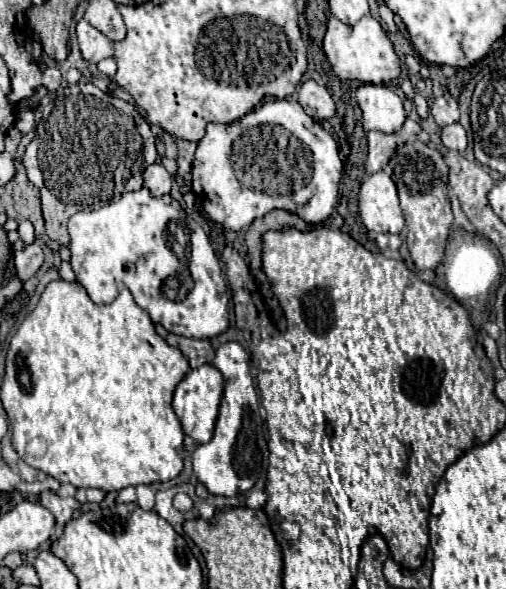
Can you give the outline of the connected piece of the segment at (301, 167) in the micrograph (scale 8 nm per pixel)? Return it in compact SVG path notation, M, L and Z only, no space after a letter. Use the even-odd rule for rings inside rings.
M273 99L261 103L259 107L255 107L245 117L241 117L231 125L217 125L217 123L207 125L203 139L197 143L195 173L191 169L195 187L191 185L191 189L199 205L203 207L205 215L211 221L231 231L247 229L253 223L253 219L263 217L273 209L285 209L289 213L295 213L307 223L321 223L335 209L339 197L341 173L343 173L343 163L339 159L339 149L335 139L327 131L323 131L323 127L315 119L311 119L297 101ZM291 135L295 135L299 141L305 143L305 153L311 151L311 159L299 159L297 155L295 161L287 161L285 153Z

